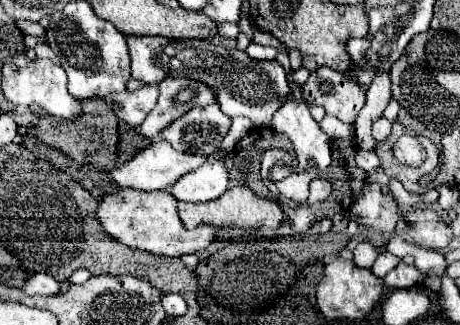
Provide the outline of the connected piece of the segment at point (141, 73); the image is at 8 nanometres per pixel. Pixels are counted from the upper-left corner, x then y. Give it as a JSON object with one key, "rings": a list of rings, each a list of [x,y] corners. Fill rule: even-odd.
{"rings":[[[126,36],[132,56],[132,76],[148,84],[164,78],[194,78],[214,90],[220,110],[230,116],[244,116],[252,122],[270,122],[282,98],[290,94],[286,70],[276,60],[256,60],[244,50],[216,46],[208,40],[170,40],[164,36]]]}

